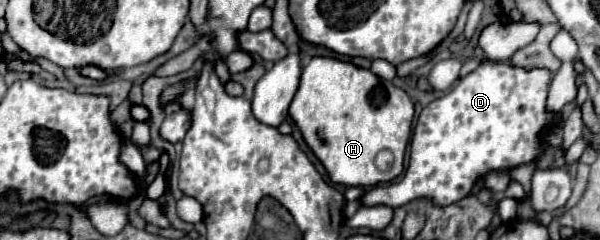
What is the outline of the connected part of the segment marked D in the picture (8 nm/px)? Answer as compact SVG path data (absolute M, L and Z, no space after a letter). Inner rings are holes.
M482 61L472 73L460 79L460 83L444 97L432 101L426 105L418 117L418 123L414 127L414 137L410 145L410 157L412 165L406 169L406 175L402 181L392 183L388 187L374 187L368 193L362 195L364 207L402 207L418 197L430 197L436 205L450 205L454 201L460 201L472 191L472 185L478 177L492 169L514 169L522 163L528 163L536 159L542 151L540 143L540 131L544 127L554 125L556 115L546 111L546 95L550 85L550 73L544 69L524 71L514 69L508 65L494 65L488 61Z

